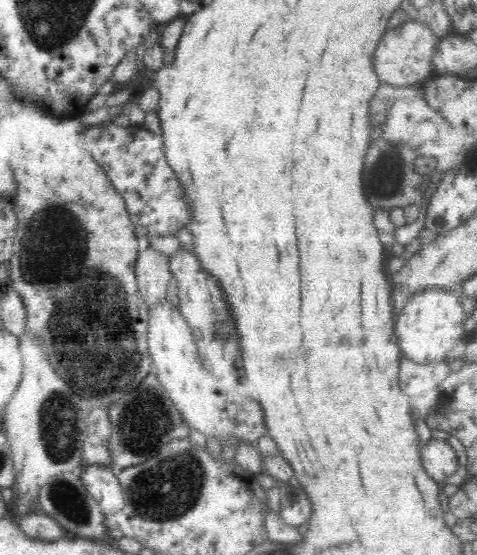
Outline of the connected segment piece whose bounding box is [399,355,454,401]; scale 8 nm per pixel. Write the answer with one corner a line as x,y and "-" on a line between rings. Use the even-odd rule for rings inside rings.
402,355
399,364
399,385
402,392
414,401
418,396
438,388
454,369
451,364
444,361
418,364

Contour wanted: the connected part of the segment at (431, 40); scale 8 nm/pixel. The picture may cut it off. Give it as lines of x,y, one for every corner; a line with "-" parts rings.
411,18
402,25
388,30
379,41
373,60
375,72
380,82
392,86
410,86
422,84
434,76
431,64
437,48
437,36
429,25

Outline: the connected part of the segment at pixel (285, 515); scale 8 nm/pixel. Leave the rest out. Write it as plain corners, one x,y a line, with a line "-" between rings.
296,477
278,484
281,502
278,515
289,525
302,528
312,514
312,506

